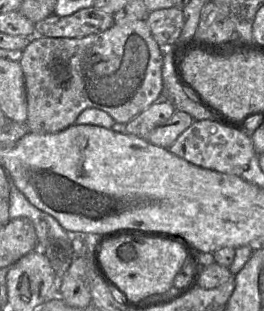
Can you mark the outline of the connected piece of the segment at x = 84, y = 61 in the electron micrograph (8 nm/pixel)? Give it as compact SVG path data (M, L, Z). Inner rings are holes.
M136 20L132 22L116 22L108 30L88 35L83 38L49 38L42 36L35 36L31 39L31 42L23 50L23 55L19 61L25 79L26 99L28 118L27 126L28 130L35 133L56 133L64 130L65 128L75 124L77 117L80 113L87 108L97 108L108 113L116 122L120 124L126 124L147 107L162 98L163 79L162 79L162 67L164 50L154 39L146 20Z

